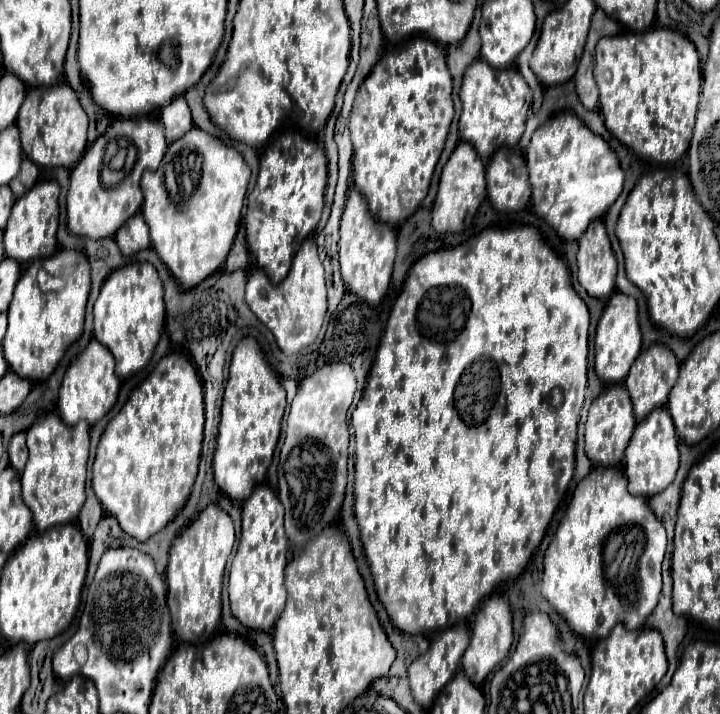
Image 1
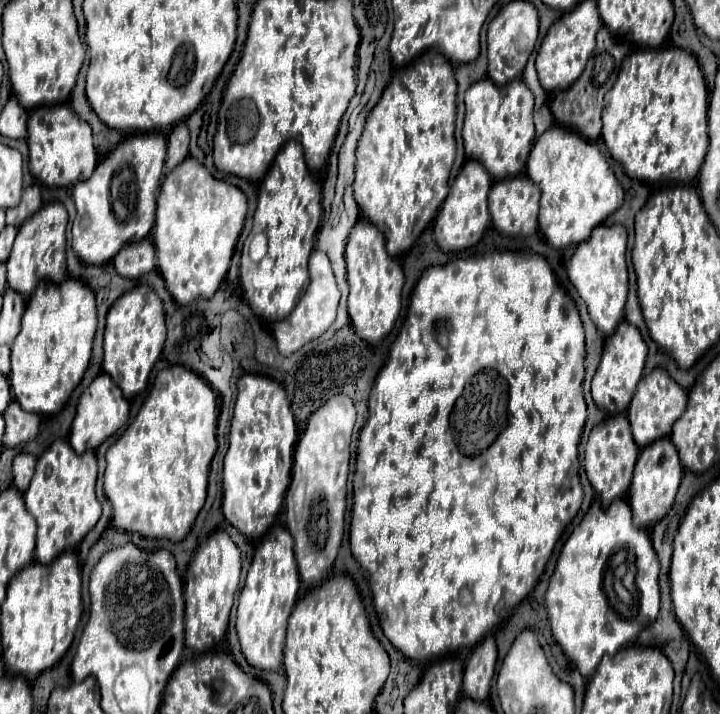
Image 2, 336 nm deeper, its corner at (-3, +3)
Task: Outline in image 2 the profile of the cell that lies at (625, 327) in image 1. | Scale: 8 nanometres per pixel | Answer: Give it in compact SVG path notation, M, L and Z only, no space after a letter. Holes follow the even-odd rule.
M622 321L620 329L616 329L616 333L612 333L612 337L606 339L600 365L592 379L592 399L604 413L608 413L608 415L626 413L630 399L634 395L634 389L642 377L646 353L648 353L648 347L646 347L640 331L634 325L630 325L628 321Z

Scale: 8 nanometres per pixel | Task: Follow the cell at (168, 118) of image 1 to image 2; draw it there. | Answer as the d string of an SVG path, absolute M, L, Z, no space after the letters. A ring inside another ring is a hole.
M180 121L176 129L168 135L168 159L166 159L166 173L172 171L178 163L182 163L188 157L188 143L190 143L190 133L186 121Z

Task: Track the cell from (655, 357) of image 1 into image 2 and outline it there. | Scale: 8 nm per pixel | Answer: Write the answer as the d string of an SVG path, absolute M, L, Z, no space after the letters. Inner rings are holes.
M656 367L652 373L644 375L640 379L636 393L632 397L632 403L628 407L628 421L632 425L636 445L644 447L650 441L656 441L656 437L668 437L674 421L686 409L686 399L688 399L688 393L670 377L670 373L666 369Z

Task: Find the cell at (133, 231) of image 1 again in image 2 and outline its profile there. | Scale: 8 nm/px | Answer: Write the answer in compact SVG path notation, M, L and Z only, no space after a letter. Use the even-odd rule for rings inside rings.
M150 239L136 241L128 249L120 249L114 257L114 267L122 277L138 279L140 275L156 269L156 251Z

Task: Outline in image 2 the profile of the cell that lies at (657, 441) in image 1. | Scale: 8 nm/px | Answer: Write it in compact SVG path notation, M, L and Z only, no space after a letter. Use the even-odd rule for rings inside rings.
M670 437L656 439L654 443L646 445L640 451L640 457L638 457L636 469L634 469L634 477L632 477L632 489L628 491L636 527L644 527L644 529L652 527L658 519L662 519L666 515L666 511L674 503L682 473L684 473L684 467L680 465L680 457L678 457L676 447L672 445Z

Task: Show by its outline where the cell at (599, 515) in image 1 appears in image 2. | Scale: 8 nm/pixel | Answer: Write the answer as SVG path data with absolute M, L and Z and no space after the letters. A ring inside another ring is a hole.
M592 501L582 523L562 545L546 591L548 621L556 643L588 679L604 655L616 653L648 627L660 609L660 561L646 529L632 525L628 501L604 507Z

